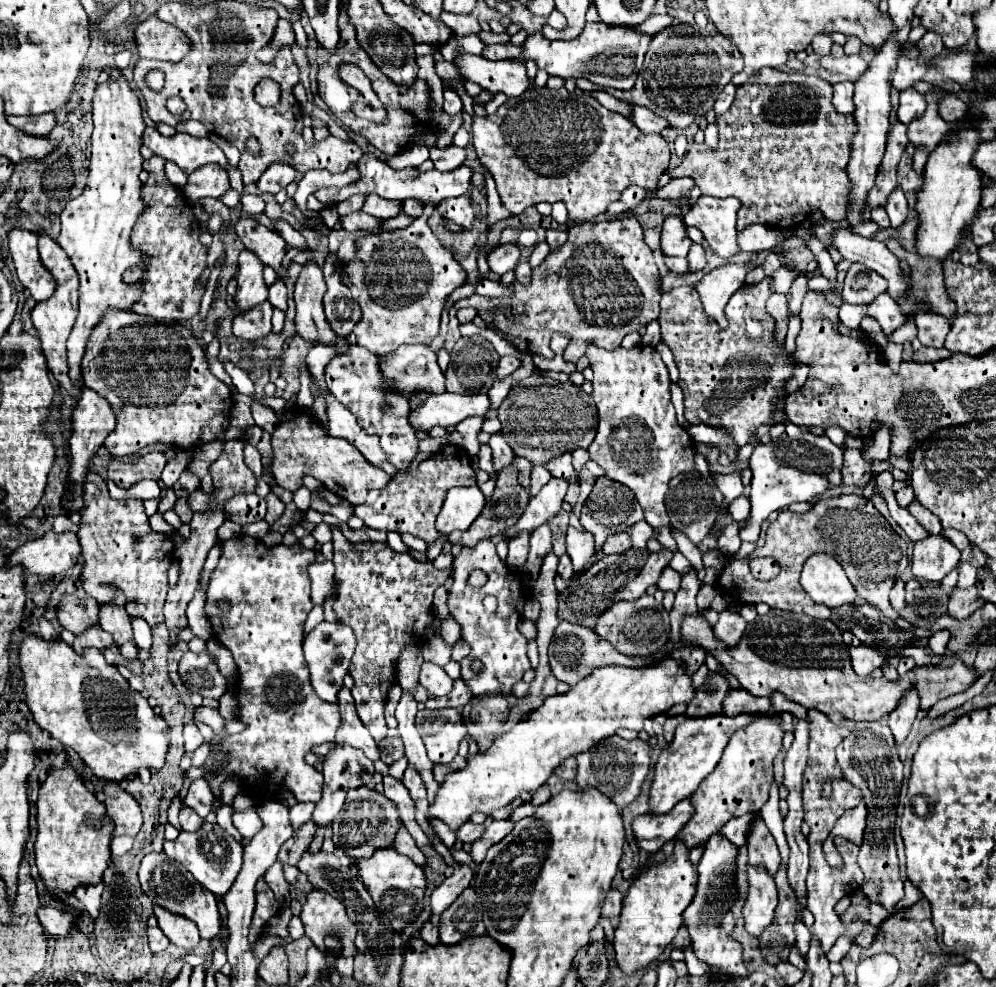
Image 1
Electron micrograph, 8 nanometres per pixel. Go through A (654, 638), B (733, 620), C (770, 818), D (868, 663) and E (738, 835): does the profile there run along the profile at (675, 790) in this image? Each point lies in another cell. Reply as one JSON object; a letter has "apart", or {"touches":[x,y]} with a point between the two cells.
{"A":"apart","B":"apart","C":"apart","D":"apart","E":"apart"}

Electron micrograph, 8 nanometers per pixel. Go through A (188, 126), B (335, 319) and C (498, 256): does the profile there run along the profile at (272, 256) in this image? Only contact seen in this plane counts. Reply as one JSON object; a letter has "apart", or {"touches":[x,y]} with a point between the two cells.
{"A":"apart","B":"apart","C":"apart"}

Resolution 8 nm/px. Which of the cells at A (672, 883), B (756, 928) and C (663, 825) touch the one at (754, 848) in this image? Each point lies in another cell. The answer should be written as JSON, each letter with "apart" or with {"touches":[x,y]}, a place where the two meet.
{"A":"apart","B":{"touches":[763,867]},"C":"apart"}

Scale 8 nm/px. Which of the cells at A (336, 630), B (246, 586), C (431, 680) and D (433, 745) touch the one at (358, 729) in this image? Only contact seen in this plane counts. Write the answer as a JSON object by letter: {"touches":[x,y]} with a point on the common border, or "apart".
{"A":{"touches":[337,694]},"B":{"touches":[340,721]},"C":"apart","D":"apart"}

